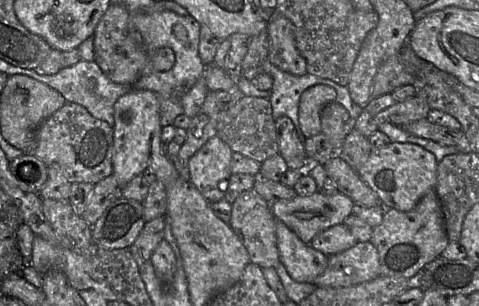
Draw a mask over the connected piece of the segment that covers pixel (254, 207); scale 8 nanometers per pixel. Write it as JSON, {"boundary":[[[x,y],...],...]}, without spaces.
{"boundary":[[[252,189],[242,192],[232,204],[229,225],[246,247],[250,261],[260,268],[275,268],[280,263],[275,224],[269,203]]]}

